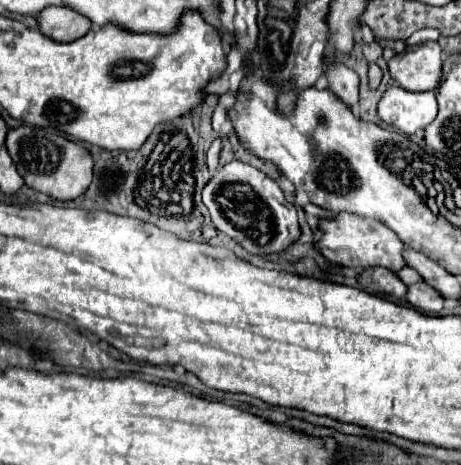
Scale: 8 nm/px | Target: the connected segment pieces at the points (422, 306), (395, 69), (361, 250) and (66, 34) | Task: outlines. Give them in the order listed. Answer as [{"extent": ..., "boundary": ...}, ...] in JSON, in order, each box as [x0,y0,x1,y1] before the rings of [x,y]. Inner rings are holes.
[{"extent":[406,282,444,314],"boundary":[[[426,282],[408,286],[406,298],[416,310],[420,310],[424,314],[438,314],[444,306],[444,298],[440,296],[440,292],[430,288],[430,284],[426,284]]]},{"extent":[390,42,442,92],"boundary":[[[424,42],[396,54],[390,62],[390,76],[410,92],[436,90],[442,76],[442,48],[438,42]]]},{"extent":[316,212,406,272],"boundary":[[[340,212],[334,218],[320,218],[316,224],[316,230],[320,232],[316,240],[318,252],[342,266],[354,266],[354,268],[368,268],[368,266],[384,266],[392,272],[400,272],[406,262],[402,258],[404,244],[386,228],[384,224],[378,224],[378,220],[362,218],[350,212]],[[376,236],[382,236],[382,242],[376,242]]]},{"extent":[36,6,92,42],"boundary":[[[50,6],[36,18],[40,32],[58,42],[74,42],[92,28],[92,22],[84,14],[68,6]]]}]

